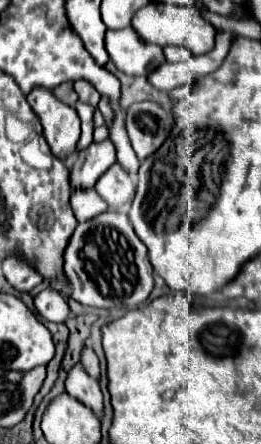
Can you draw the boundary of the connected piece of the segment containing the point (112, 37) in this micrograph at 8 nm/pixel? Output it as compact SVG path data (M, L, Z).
M131 26L121 30L107 30L105 42L109 44L109 58L125 74L147 76L147 72L165 62L163 50L143 42Z

